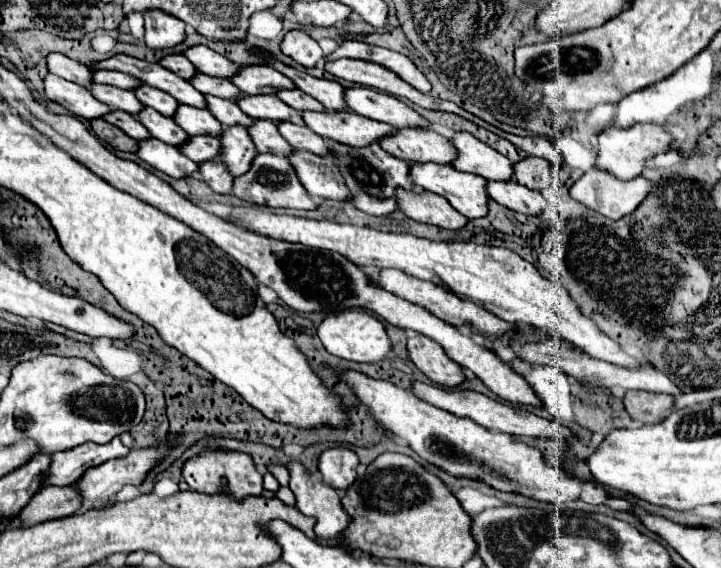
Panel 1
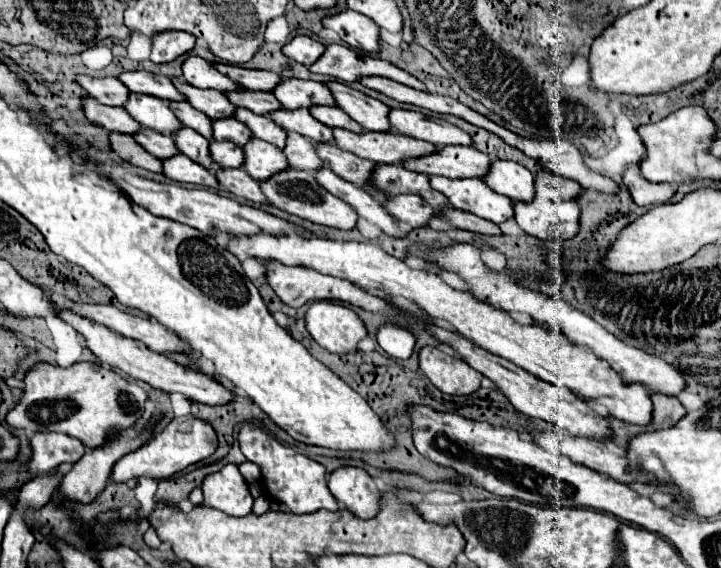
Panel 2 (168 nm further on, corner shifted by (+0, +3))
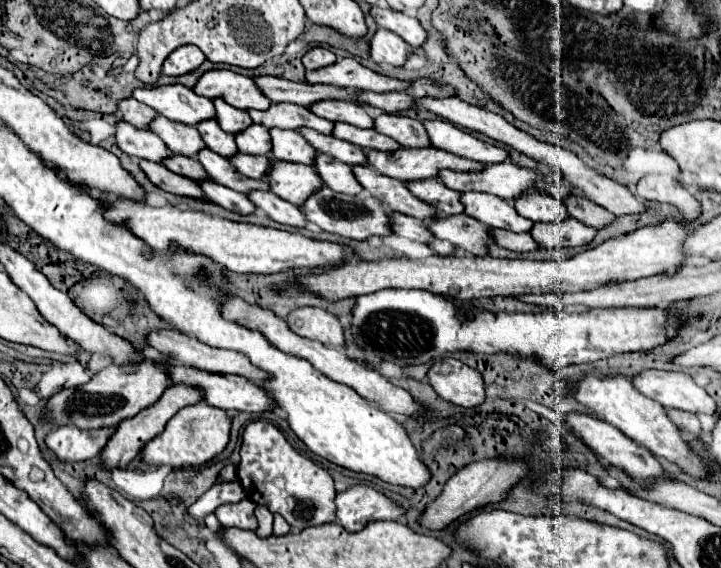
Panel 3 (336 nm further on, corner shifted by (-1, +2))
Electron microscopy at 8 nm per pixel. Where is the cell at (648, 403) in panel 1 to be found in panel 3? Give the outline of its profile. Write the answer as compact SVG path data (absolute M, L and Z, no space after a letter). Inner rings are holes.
M677 409L667 411L667 415L681 429L683 435L691 435L691 437L699 437L701 435L701 425L699 425L697 415L685 413L685 411L677 411Z

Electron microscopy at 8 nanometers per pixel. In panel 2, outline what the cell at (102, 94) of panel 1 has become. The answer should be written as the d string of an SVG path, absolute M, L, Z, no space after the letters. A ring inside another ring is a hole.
M130 92L124 108L138 124L152 128L164 136L172 136L172 132L182 126L178 118L168 110L168 104L156 96Z

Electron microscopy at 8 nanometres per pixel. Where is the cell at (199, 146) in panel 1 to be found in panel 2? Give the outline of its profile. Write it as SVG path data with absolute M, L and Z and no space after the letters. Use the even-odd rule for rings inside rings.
M218 140L210 142L210 156L222 168L240 168L244 162L244 154L240 152L240 146Z

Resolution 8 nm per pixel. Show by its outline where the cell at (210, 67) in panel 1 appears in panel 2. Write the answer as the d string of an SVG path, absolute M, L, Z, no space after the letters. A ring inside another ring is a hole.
M212 62L214 68L218 68L218 72L224 72L224 76L228 76L230 80L238 82L244 88L250 90L272 90L278 82L280 76L274 72L266 72L266 70L250 70L244 66L236 66L236 64L224 64L224 62Z

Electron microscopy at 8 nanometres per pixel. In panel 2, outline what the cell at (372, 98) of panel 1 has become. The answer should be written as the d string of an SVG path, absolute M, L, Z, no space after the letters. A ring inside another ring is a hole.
M390 108L388 122L394 132L400 132L404 136L412 136L418 140L426 140L434 146L440 144L472 144L470 136L456 128L454 124L446 122L438 116L426 116L416 110L402 110L402 108Z

